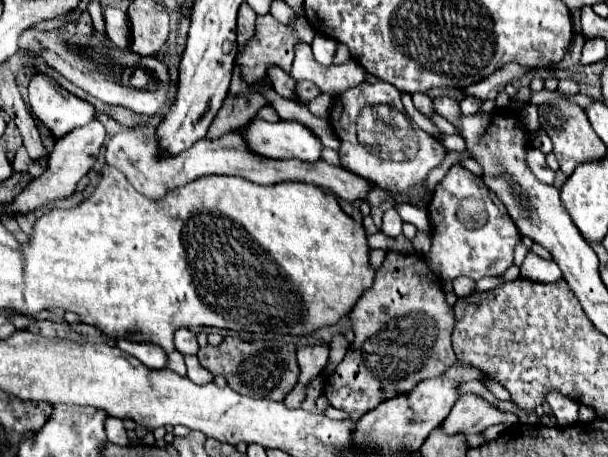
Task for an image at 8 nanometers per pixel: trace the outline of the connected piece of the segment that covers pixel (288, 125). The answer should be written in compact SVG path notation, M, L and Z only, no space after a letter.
M252 120L246 128L248 146L266 158L300 158L318 162L322 158L320 138L300 122L280 120L276 124Z

